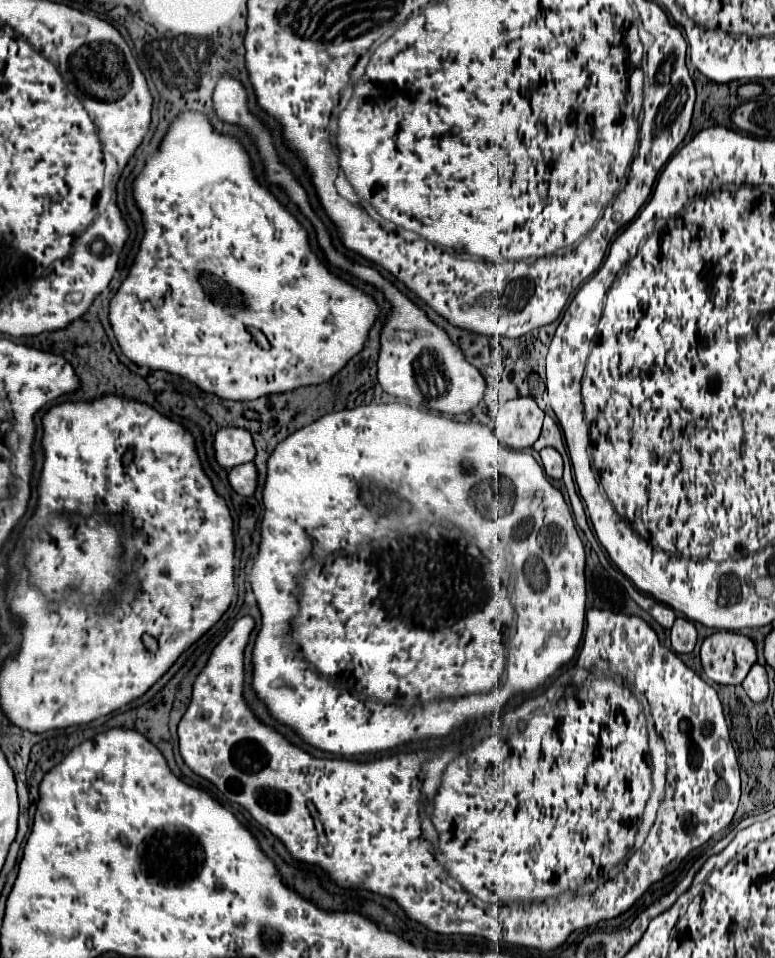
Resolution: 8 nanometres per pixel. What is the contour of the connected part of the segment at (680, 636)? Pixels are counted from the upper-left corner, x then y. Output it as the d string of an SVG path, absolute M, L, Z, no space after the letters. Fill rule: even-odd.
M685 617L675 619L675 625L671 627L671 645L677 653L691 653L695 649L697 629L689 619Z

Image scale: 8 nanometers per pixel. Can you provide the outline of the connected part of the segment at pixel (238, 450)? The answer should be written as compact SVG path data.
M223 427L215 435L215 457L221 467L231 469L255 459L253 437L241 427Z

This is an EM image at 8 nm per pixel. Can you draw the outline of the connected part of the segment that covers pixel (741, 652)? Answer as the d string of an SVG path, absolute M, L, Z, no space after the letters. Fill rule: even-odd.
M717 631L701 645L701 663L707 677L719 685L741 685L749 669L757 663L757 645L753 639L733 631Z

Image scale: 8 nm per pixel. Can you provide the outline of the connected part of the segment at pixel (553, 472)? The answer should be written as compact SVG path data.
M545 447L545 449L539 451L539 455L541 455L541 461L543 461L545 473L547 473L551 479L561 479L561 475L563 475L563 459L561 459L561 455L557 453L557 449Z

